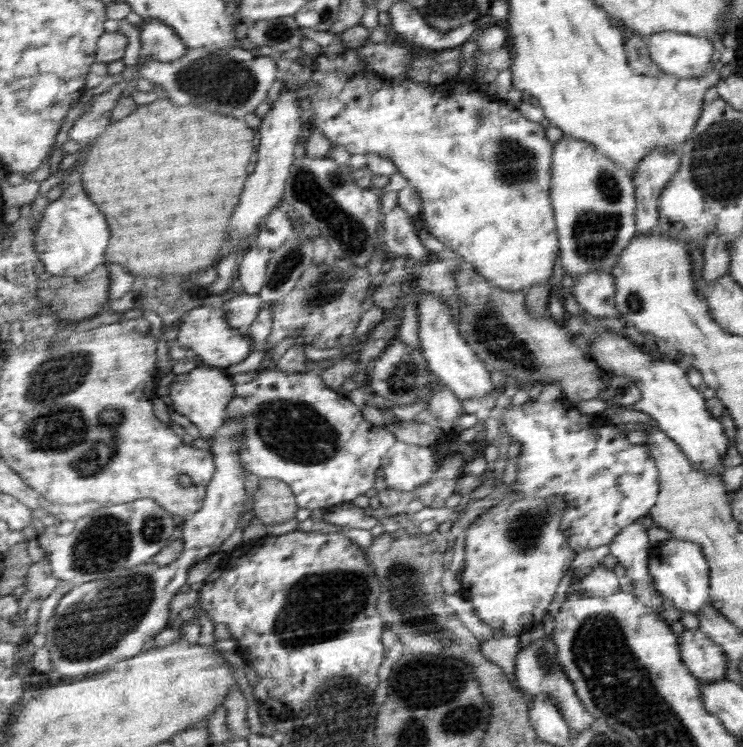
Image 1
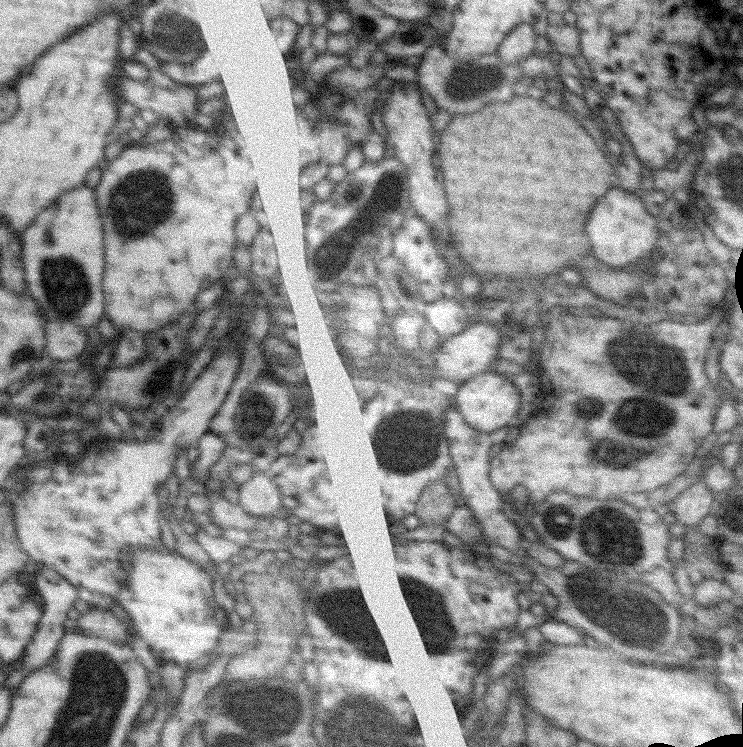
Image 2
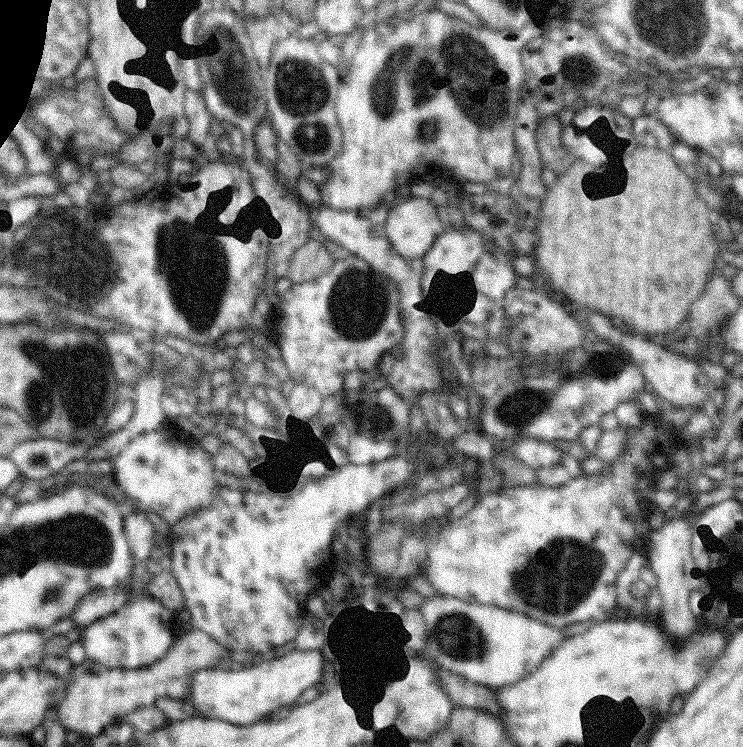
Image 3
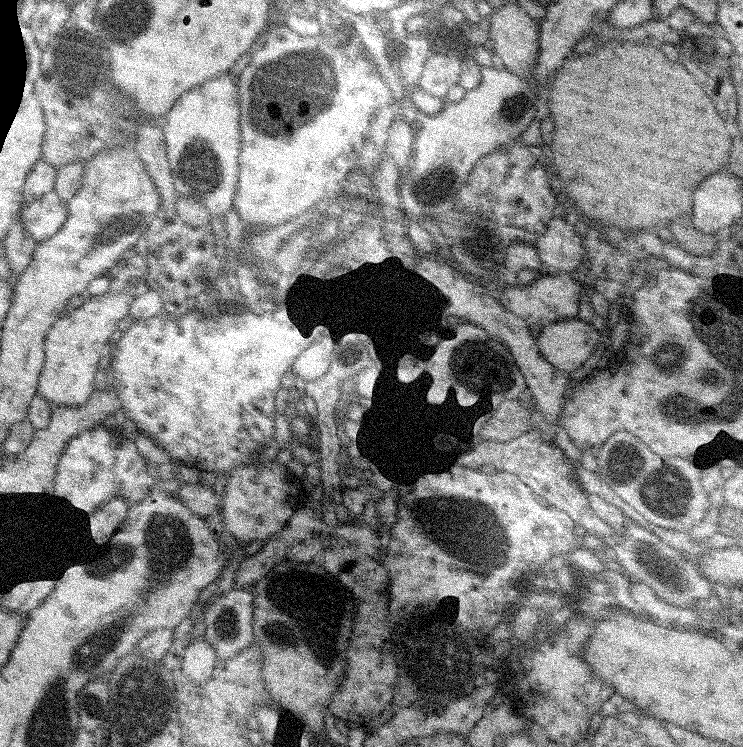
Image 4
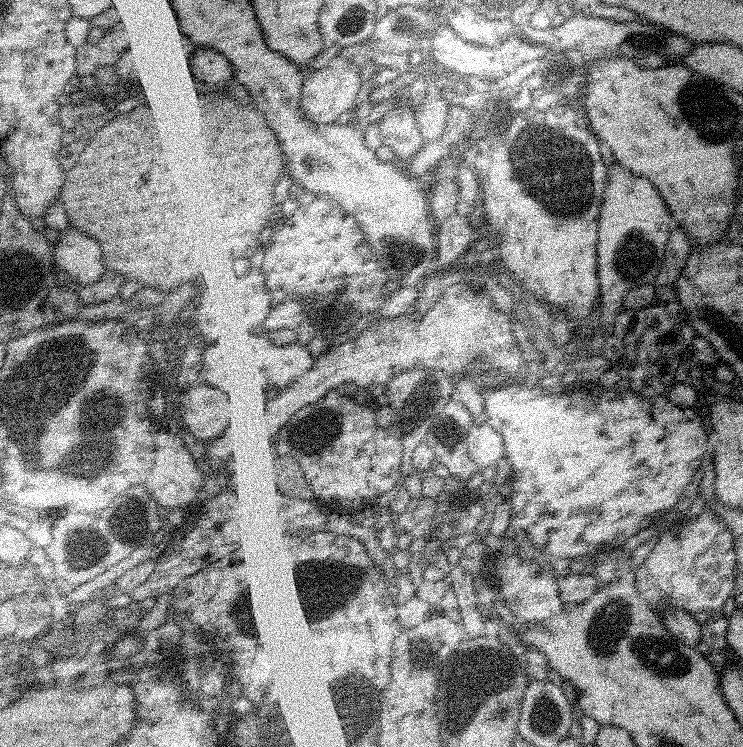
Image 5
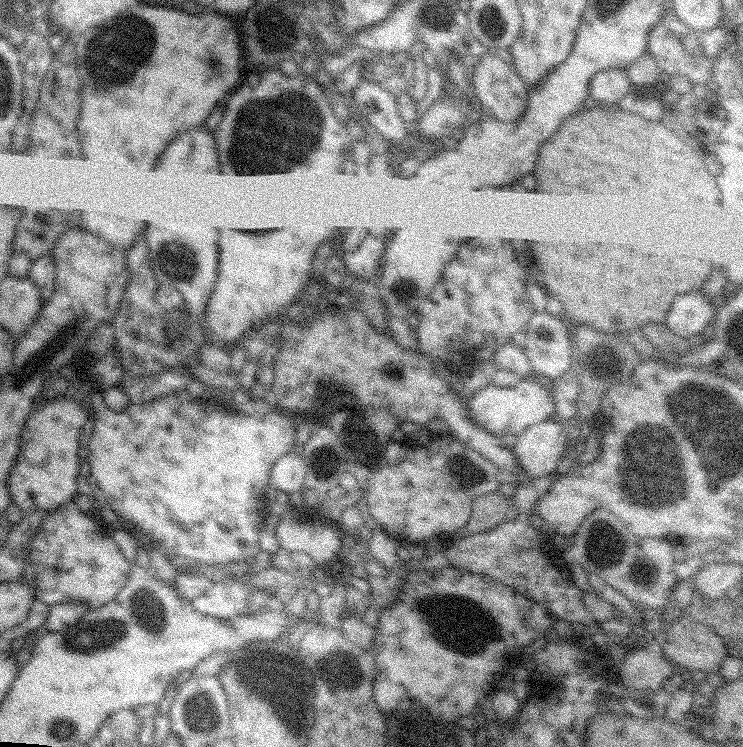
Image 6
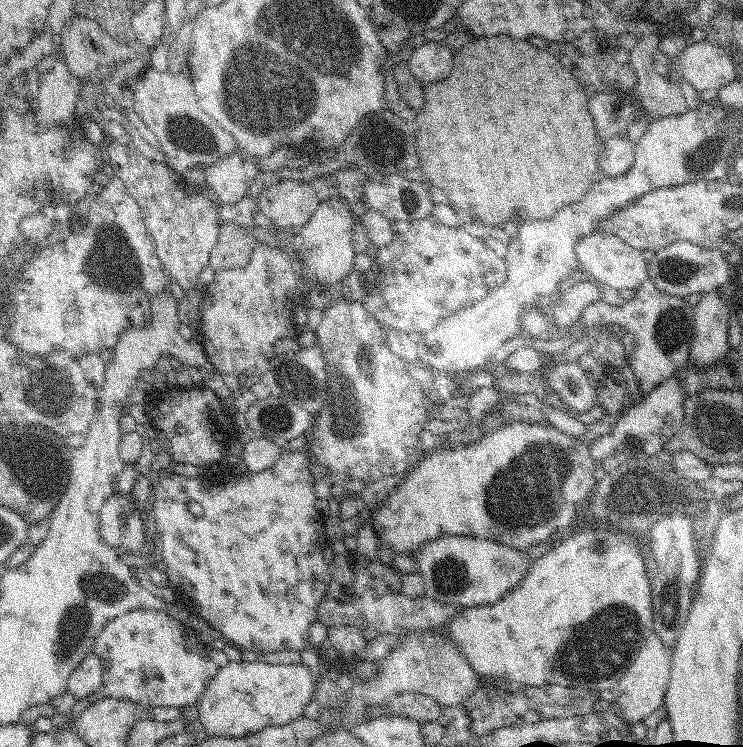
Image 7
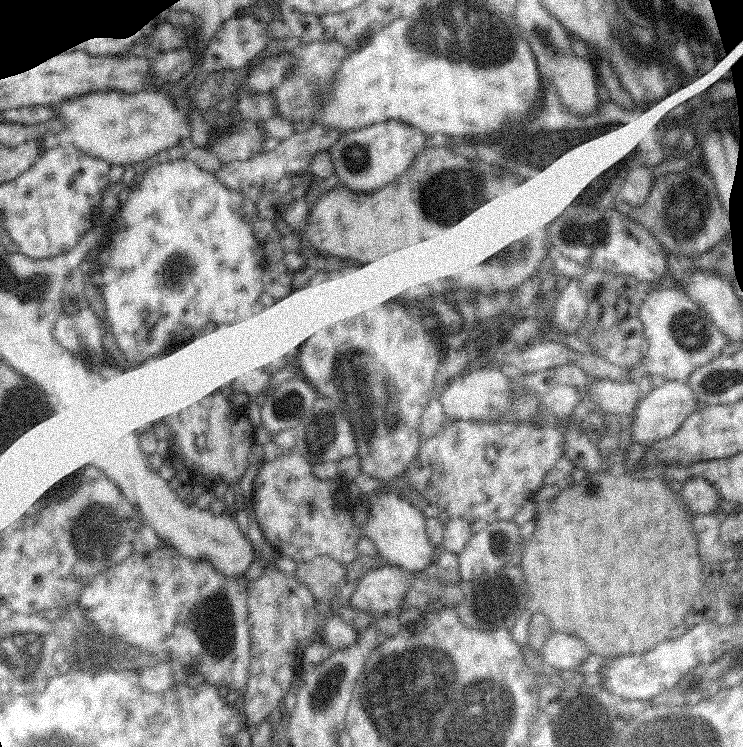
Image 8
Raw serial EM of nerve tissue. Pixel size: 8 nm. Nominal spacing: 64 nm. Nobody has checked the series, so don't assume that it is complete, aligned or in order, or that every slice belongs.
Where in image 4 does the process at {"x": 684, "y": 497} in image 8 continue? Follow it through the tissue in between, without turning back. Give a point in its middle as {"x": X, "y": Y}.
{"x": 636, "y": 8}

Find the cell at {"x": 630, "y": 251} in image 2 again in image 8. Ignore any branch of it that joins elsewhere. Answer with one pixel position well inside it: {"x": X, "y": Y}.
{"x": 563, "y": 653}

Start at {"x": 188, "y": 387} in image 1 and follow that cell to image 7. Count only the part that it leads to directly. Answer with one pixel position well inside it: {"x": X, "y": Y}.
{"x": 290, "y": 203}

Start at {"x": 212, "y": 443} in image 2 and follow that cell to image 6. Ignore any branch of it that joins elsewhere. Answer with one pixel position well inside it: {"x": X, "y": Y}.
{"x": 288, "y": 475}

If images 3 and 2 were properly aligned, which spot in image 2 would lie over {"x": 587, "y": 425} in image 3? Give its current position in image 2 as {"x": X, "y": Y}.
{"x": 328, "y": 194}

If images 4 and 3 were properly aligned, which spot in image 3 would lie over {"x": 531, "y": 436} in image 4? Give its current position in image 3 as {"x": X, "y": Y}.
{"x": 309, "y": 236}

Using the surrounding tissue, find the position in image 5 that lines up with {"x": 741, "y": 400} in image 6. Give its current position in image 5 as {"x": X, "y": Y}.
{"x": 23, "y": 351}

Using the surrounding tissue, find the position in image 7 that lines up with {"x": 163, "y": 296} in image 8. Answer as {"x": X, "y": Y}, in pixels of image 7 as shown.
{"x": 214, "y": 526}

